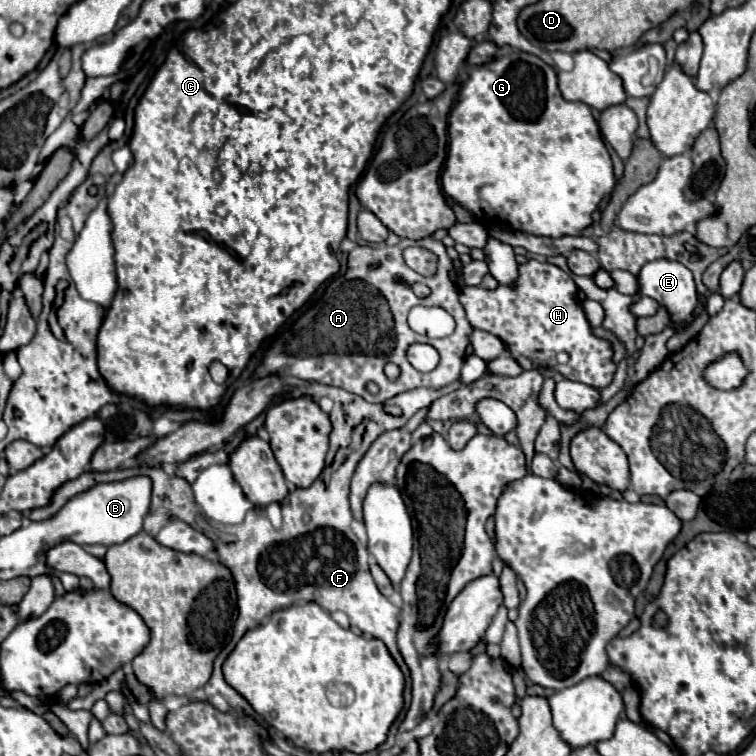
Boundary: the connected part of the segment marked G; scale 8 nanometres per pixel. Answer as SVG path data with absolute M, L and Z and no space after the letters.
M512 50L510 54L504 54L500 58L494 58L488 64L476 66L470 72L470 78L462 84L458 102L450 112L450 126L448 126L448 136L450 136L450 152L442 170L442 188L444 192L454 198L462 208L474 214L476 220L480 220L480 214L488 220L506 224L510 230L518 230L524 234L534 234L534 236L552 236L558 238L562 234L572 234L578 236L586 226L592 224L592 214L598 210L600 202L612 192L614 188L614 166L610 160L610 154L602 142L598 124L592 116L592 110L584 102L568 102L558 90L558 76L552 66L548 66L544 60L540 60L534 54Z

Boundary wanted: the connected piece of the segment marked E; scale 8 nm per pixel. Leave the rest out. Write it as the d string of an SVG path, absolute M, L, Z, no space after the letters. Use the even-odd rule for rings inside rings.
M662 258L662 260L652 260L652 262L644 264L638 274L638 284L640 284L642 296L650 296L662 308L666 308L666 312L670 314L672 328L682 328L694 320L694 312L698 306L698 292L696 292L692 272L686 266L682 266L680 262L672 262L672 260Z

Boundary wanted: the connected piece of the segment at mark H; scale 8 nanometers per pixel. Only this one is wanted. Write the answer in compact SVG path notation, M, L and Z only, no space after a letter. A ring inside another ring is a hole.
M528 260L526 264L518 266L518 278L514 284L500 284L496 290L464 286L460 289L460 302L472 328L498 336L510 356L524 370L550 368L568 380L600 390L610 384L616 370L616 364L610 360L612 348L606 340L600 340L592 334L578 300L578 288L574 286L574 280L558 266L550 262ZM560 350L570 354L570 362L564 366L556 362L556 354Z

